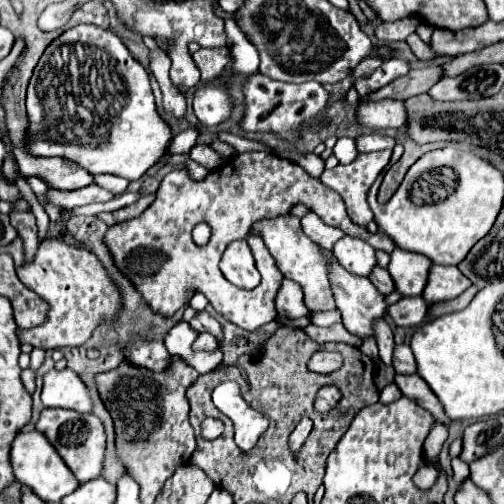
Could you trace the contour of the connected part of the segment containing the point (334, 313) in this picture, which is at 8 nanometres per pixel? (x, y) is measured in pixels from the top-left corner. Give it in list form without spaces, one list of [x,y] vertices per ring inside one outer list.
[[[336,310],[311,313],[311,323],[317,326],[326,327],[335,323],[341,323],[342,317],[340,312]]]

